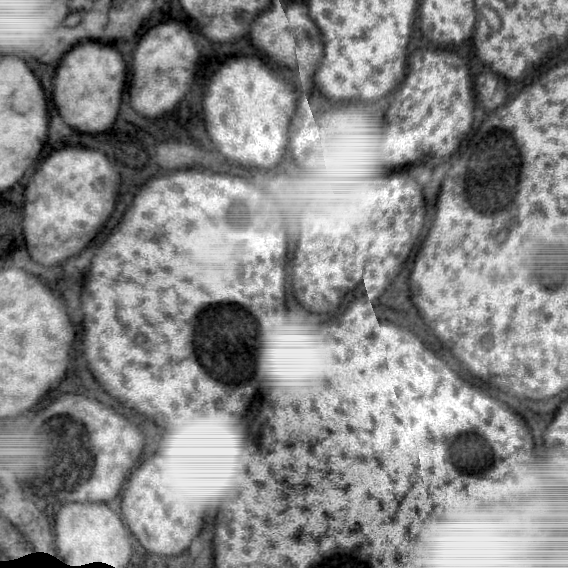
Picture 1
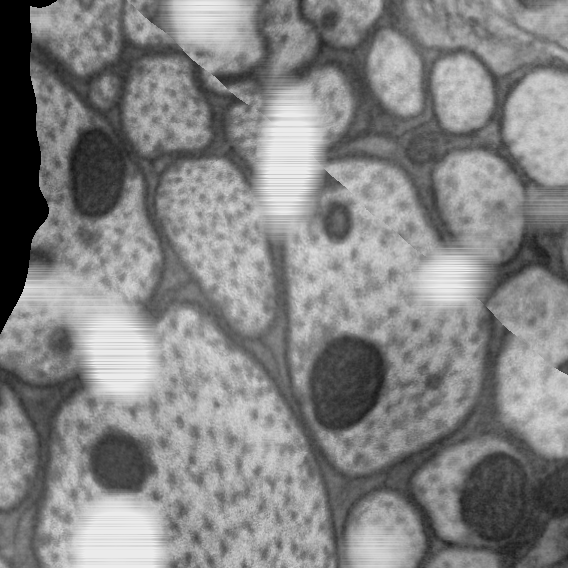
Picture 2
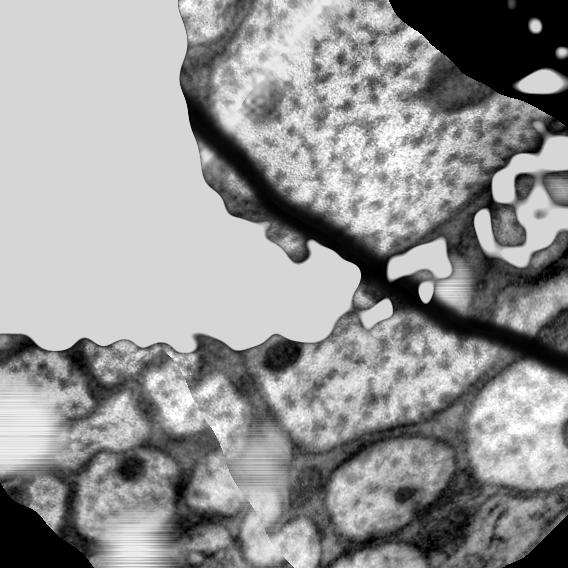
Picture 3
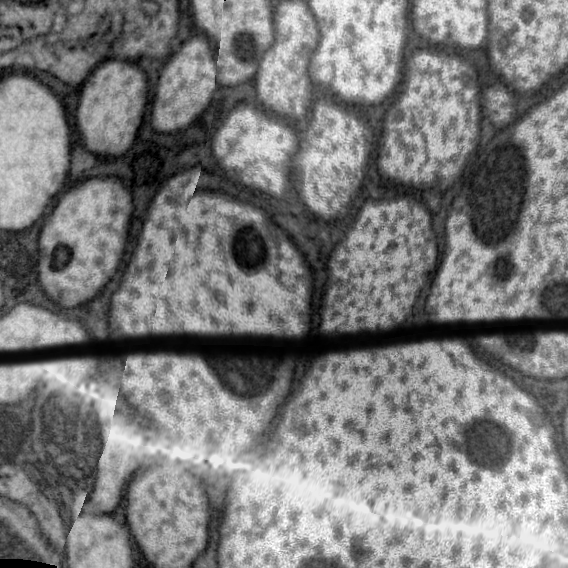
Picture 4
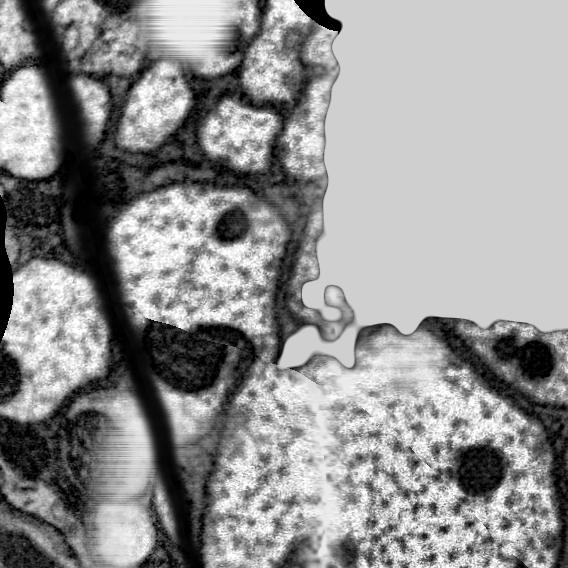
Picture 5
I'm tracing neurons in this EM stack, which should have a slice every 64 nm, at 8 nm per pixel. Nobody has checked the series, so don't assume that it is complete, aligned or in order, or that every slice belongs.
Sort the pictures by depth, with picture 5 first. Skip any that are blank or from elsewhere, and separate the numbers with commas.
5, 4, 3, 2, 1

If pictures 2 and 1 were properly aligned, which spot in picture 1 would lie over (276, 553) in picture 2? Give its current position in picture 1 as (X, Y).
(312, 516)

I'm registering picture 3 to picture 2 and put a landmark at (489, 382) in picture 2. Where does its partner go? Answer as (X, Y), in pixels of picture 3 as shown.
(495, 372)

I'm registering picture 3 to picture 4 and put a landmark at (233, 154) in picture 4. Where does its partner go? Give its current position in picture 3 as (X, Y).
(232, 431)

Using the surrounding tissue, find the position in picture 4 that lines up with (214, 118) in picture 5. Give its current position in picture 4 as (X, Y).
(231, 127)

